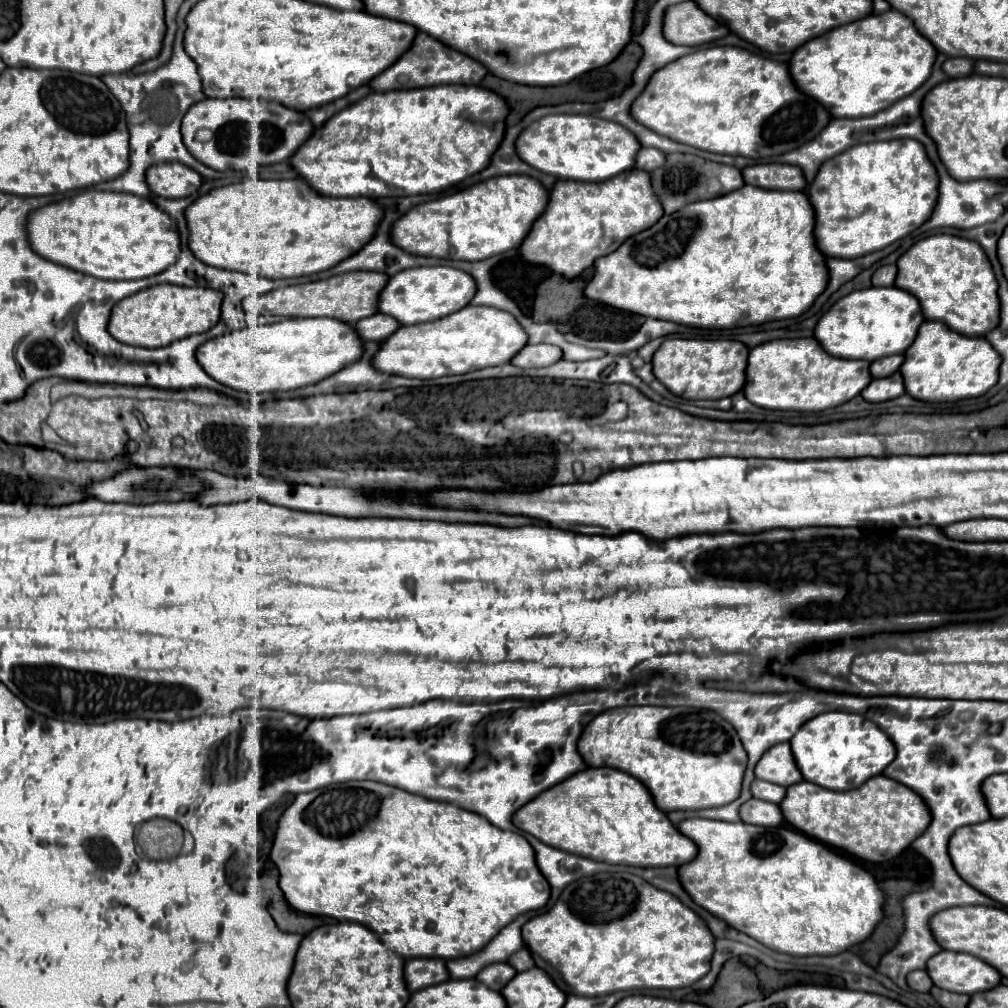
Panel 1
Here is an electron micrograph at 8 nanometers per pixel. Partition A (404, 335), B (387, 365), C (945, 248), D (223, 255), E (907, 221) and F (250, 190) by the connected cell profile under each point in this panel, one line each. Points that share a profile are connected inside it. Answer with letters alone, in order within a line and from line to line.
A B
C
D F
E

